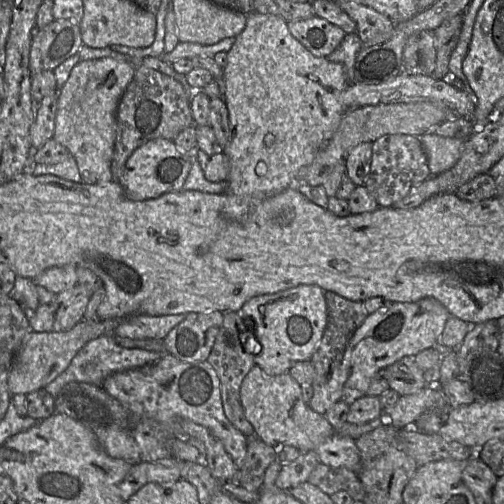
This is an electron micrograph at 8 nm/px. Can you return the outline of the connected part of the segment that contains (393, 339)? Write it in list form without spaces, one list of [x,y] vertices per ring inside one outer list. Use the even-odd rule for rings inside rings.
[[[425,297],[414,302],[394,302],[385,309],[368,314],[353,333],[345,350],[348,360],[348,377],[343,396],[347,403],[364,396],[378,370],[388,367],[405,356],[415,356],[420,351],[439,342],[447,319],[448,310],[435,298]]]

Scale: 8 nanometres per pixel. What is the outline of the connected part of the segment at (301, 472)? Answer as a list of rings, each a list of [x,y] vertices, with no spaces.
[[[315,451],[302,452],[296,460],[290,463],[282,463],[275,481],[276,486],[283,490],[289,490],[300,483],[306,482],[310,473],[319,463]]]

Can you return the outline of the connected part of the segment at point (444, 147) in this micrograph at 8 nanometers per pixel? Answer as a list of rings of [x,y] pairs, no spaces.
[[[427,131],[420,139],[428,157],[432,176],[451,169],[458,162],[466,140],[443,137],[431,131]]]

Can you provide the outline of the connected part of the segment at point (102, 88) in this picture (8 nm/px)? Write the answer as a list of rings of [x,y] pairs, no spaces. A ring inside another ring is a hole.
[[[84,60],[72,68],[69,78],[58,91],[53,139],[75,158],[83,183],[99,184],[113,180],[111,162],[117,137],[117,108],[135,69],[125,60]]]

